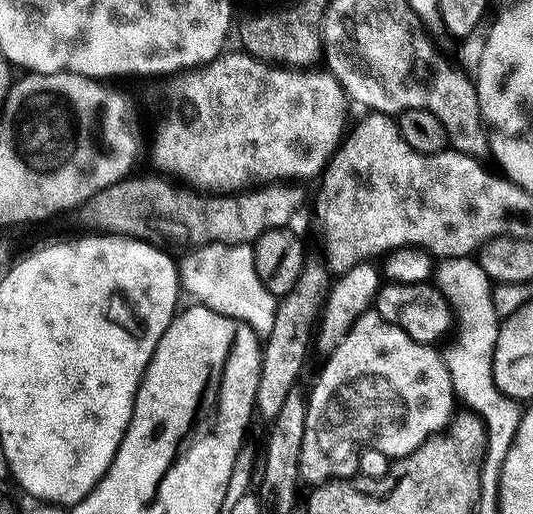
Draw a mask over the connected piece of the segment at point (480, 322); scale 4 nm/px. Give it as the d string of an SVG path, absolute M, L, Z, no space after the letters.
M446 258L441 259L434 268L433 283L438 291L447 300L448 305L453 309L454 322L458 326L458 332L454 342L443 351L444 362L451 374L453 395L464 402L467 409L476 411L476 402L484 398L484 394L501 394L500 389L493 380L493 354L497 346L498 332L500 331L500 314L493 306L492 282L480 266L479 261L467 258Z

